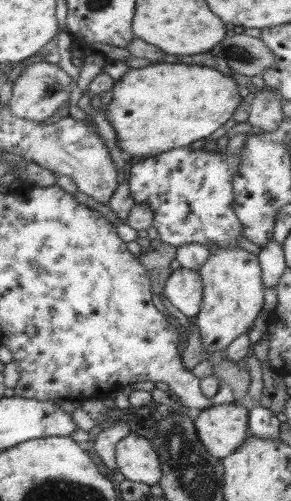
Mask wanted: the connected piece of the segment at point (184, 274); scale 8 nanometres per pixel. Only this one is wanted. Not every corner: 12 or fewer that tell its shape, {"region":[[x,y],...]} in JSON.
{"region":[[182,267],[163,294],[184,316],[198,316],[203,299],[199,271]]}

